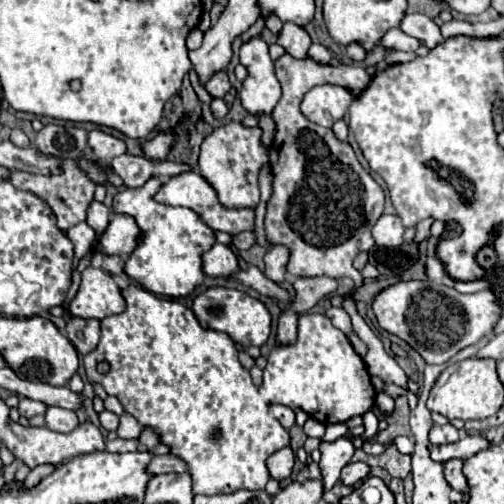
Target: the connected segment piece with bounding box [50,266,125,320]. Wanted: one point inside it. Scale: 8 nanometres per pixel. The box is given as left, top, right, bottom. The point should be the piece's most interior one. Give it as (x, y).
(98, 296)

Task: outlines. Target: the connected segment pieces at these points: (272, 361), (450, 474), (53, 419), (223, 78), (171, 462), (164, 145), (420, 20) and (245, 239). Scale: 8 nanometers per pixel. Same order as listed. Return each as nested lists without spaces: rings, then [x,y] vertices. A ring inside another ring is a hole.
[[[299,314],[297,318],[297,340],[293,344],[277,344],[269,358],[267,366],[263,370],[263,388],[267,400],[271,404],[283,404],[289,408],[301,408],[311,418],[323,422],[323,424],[335,424],[335,422],[347,422],[353,416],[363,416],[367,410],[375,404],[375,388],[371,382],[371,376],[365,368],[365,362],[361,356],[353,350],[347,336],[335,328],[325,314]]]
[[[455,458],[455,460],[445,462],[445,478],[451,484],[451,488],[455,488],[459,492],[467,492],[467,480],[465,480],[461,468],[463,468],[463,460]]]
[[[49,406],[45,412],[45,424],[55,432],[67,434],[67,432],[75,430],[75,426],[79,426],[79,420],[77,420],[77,414],[73,410]]]
[[[221,70],[221,72],[215,72],[209,80],[207,80],[207,84],[205,84],[205,90],[213,96],[213,98],[223,98],[227,92],[229,92],[229,88],[231,88],[231,84],[229,84],[229,78],[227,78],[227,74]]]
[[[165,454],[165,456],[153,456],[147,466],[147,472],[153,476],[167,474],[167,472],[187,472],[187,466],[183,460],[171,456],[171,454]]]
[[[159,134],[153,140],[145,142],[143,150],[145,150],[145,156],[153,160],[163,160],[171,150],[171,146],[173,146],[173,134]]]
[[[407,14],[401,22],[401,30],[409,36],[415,36],[415,38],[423,40],[423,44],[427,48],[435,48],[437,44],[443,42],[439,26],[423,14]]]
[[[239,232],[237,236],[233,236],[233,246],[239,250],[247,250],[255,244],[255,234],[253,232]]]

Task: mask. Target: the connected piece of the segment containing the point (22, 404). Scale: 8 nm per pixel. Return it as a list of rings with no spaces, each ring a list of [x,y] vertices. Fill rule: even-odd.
[[[21,398],[19,400],[19,414],[21,416],[27,416],[27,418],[31,418],[35,414],[43,414],[45,408],[47,406],[41,404],[41,402],[37,402],[37,400],[29,400],[29,398]]]

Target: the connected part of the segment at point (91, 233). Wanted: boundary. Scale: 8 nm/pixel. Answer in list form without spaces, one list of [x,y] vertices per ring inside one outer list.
[[[81,222],[67,230],[67,238],[75,244],[75,260],[81,260],[95,240],[95,230],[87,222]]]

